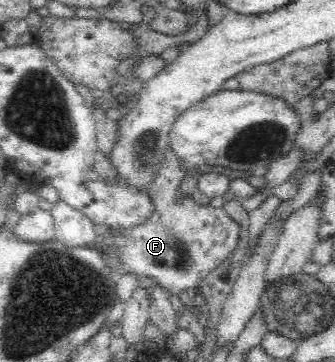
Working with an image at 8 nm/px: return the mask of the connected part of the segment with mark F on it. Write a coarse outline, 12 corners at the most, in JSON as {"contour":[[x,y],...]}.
{"contour":[[168,147],[141,225],[117,246],[116,276],[139,273],[178,294],[235,247],[223,208],[177,196],[189,167]]}

